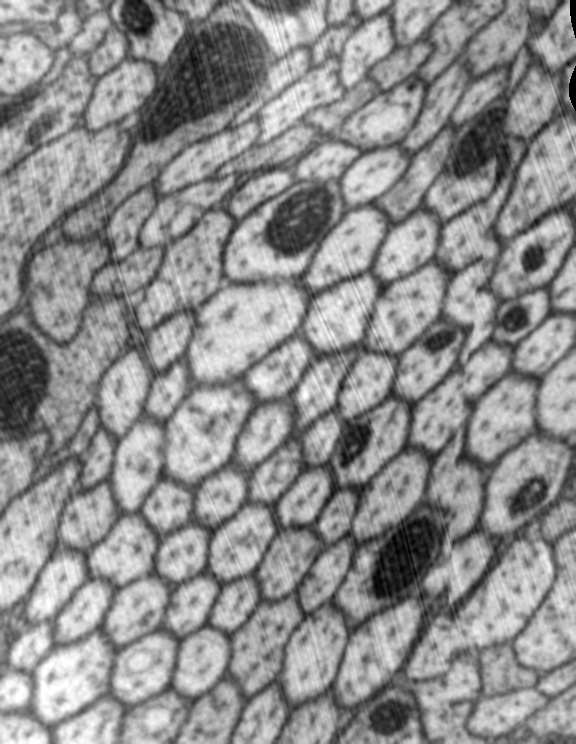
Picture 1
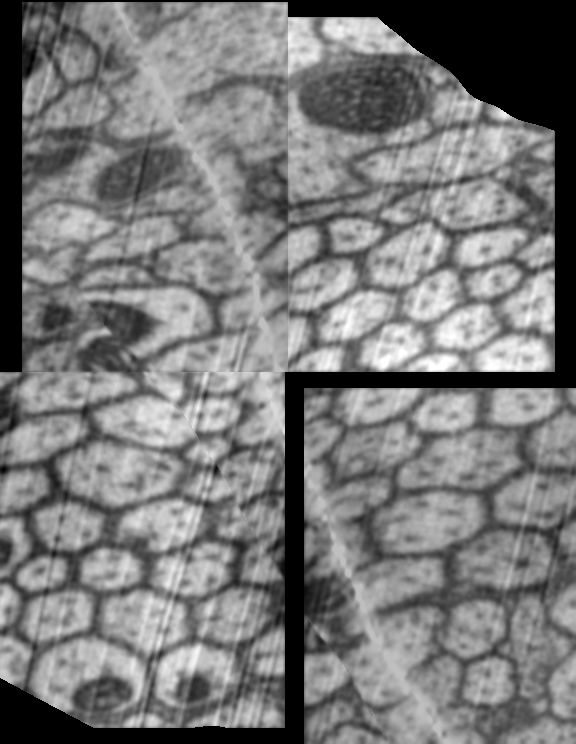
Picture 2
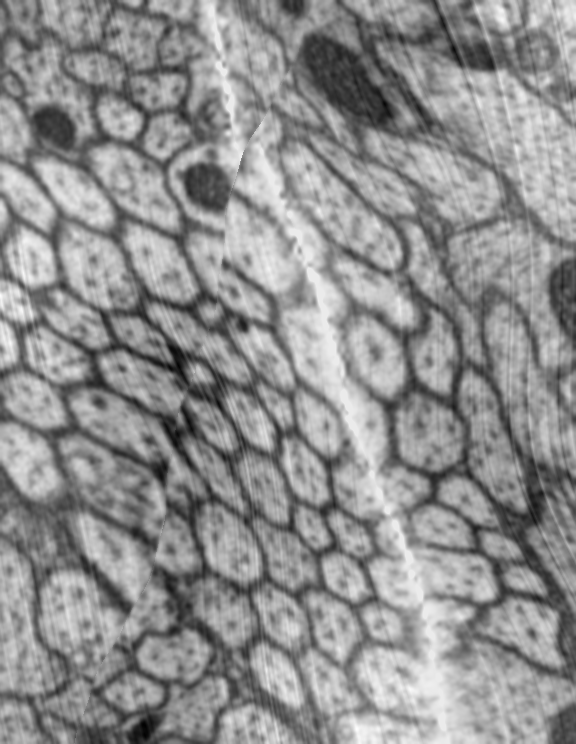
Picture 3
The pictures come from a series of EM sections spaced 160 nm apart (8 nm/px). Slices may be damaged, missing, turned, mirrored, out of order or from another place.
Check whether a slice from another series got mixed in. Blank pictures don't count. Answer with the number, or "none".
none

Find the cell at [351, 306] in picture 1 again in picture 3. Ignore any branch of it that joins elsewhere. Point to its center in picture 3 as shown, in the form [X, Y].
[155, 259]

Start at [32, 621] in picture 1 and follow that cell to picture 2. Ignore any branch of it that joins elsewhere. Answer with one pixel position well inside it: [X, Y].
[482, 248]

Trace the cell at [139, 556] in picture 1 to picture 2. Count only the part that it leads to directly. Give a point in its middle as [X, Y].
[428, 301]

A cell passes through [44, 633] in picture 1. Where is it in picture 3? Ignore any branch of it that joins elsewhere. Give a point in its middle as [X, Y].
[496, 545]

